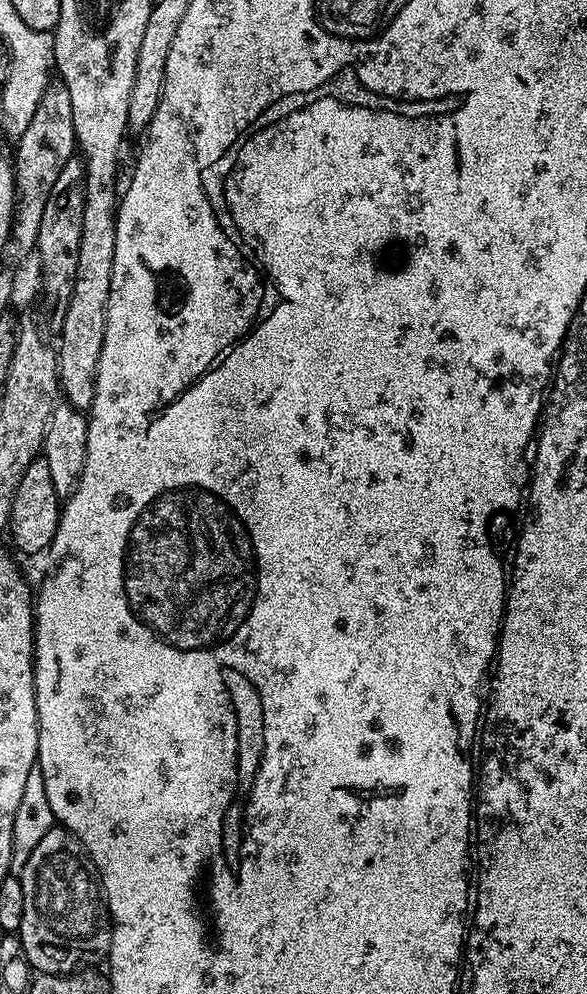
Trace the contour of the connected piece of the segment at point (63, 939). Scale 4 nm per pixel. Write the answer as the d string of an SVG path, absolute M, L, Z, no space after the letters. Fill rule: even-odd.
M59 826L52 827L46 834L46 838L42 838L42 842L38 842L38 846L34 846L34 854L30 854L30 858L26 858L26 866L18 875L22 882L22 898L26 898L26 906L22 910L22 926L18 935L22 946L26 950L26 958L37 973L45 976L63 976L67 973L77 971L81 966L95 965L92 964L95 960L103 961L107 957L108 948L112 945L112 930L108 910L105 901L102 899L102 889L96 874L96 867L92 864L87 850L80 845L80 841L71 832L67 832L65 828Z

